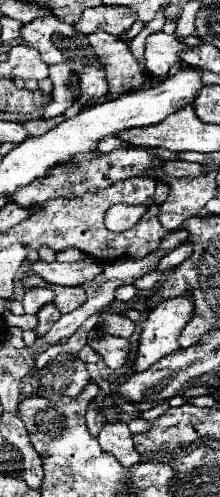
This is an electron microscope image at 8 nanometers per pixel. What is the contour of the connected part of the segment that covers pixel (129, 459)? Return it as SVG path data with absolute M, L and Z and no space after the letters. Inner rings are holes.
M105 421L103 427L99 429L97 441L103 447L103 451L115 455L119 459L119 463L123 463L125 467L131 467L141 461L141 455L137 453L135 445L133 445L133 435L131 435L127 423L123 423L123 421L113 421L113 423Z

